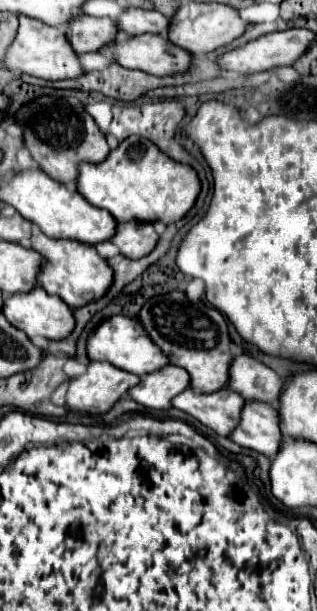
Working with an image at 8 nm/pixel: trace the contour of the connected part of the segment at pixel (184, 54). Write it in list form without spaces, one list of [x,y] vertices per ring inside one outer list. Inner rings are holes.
[[[144,33],[134,37],[118,35],[98,51],[128,69],[140,69],[152,75],[172,75],[188,71],[190,53],[172,45],[164,35]]]

